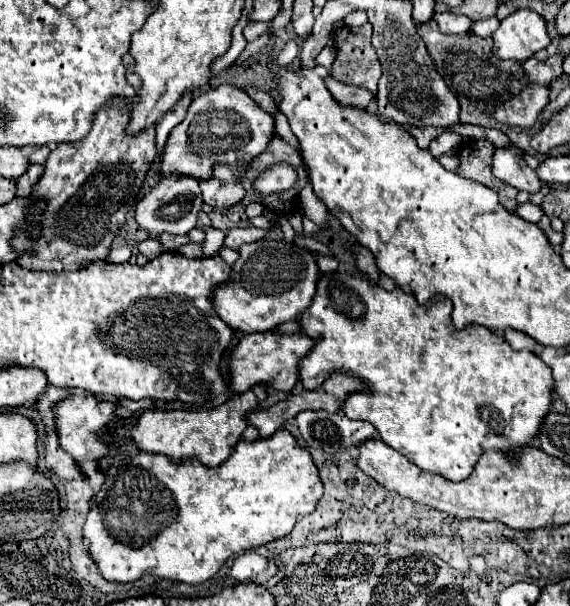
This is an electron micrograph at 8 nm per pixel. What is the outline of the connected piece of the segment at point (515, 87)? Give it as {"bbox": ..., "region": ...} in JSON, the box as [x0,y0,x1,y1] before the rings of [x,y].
{"bbox":[417,20,527,146],"region":[[[435,20],[419,24],[417,32],[423,38],[423,42],[427,44],[427,50],[435,60],[437,72],[443,74],[447,86],[459,98],[461,122],[471,122],[471,124],[481,124],[481,126],[487,126],[487,128],[497,128],[497,130],[505,132],[511,138],[511,142],[517,146],[527,130],[499,124],[499,122],[495,122],[487,116],[487,110],[491,110],[497,102],[503,102],[505,98],[511,98],[513,94],[519,94],[519,90],[523,88],[521,64],[513,62],[513,60],[495,58],[491,38],[479,38],[471,32],[469,34],[457,34],[457,36],[443,34]]]}

